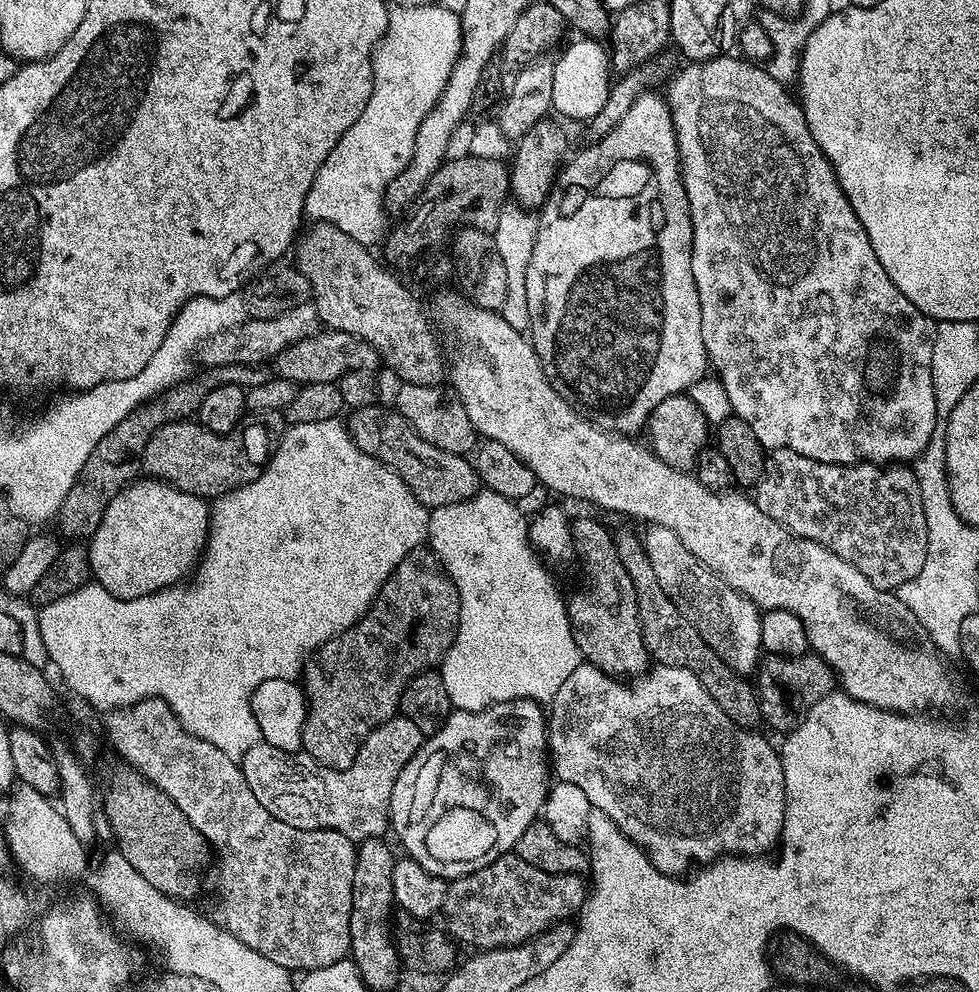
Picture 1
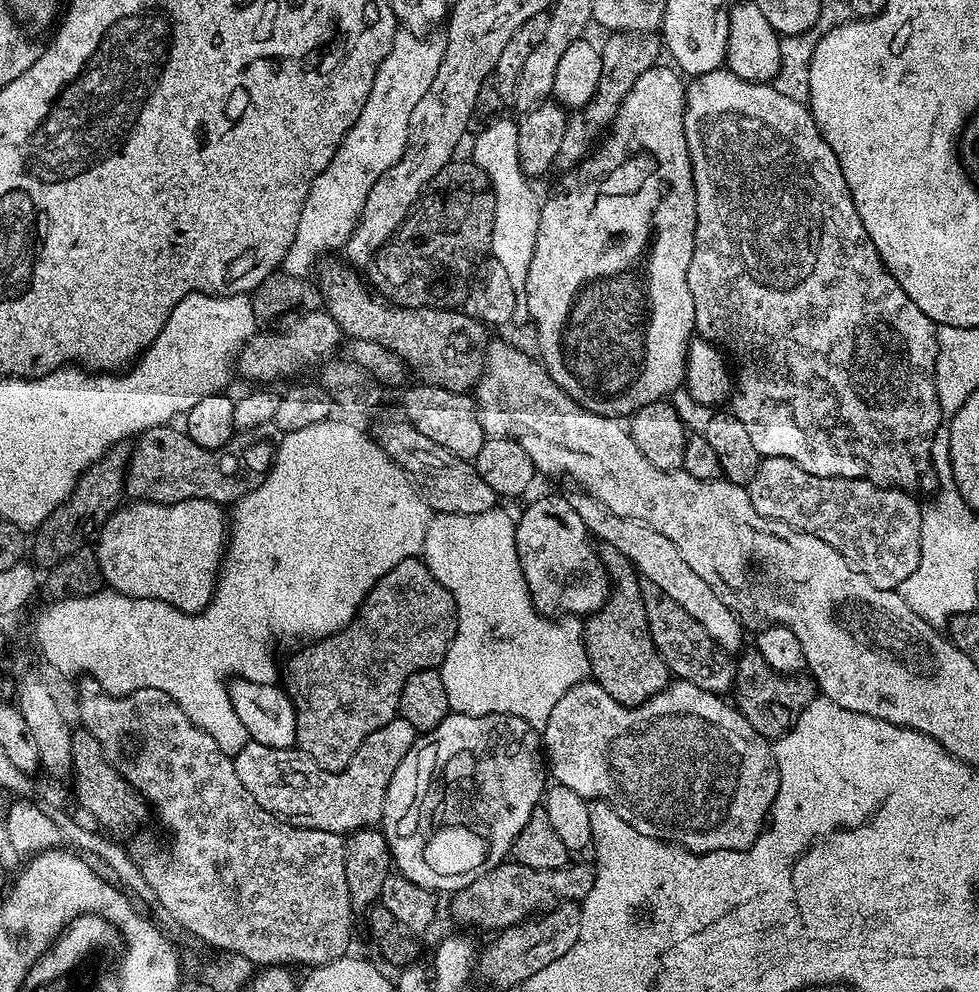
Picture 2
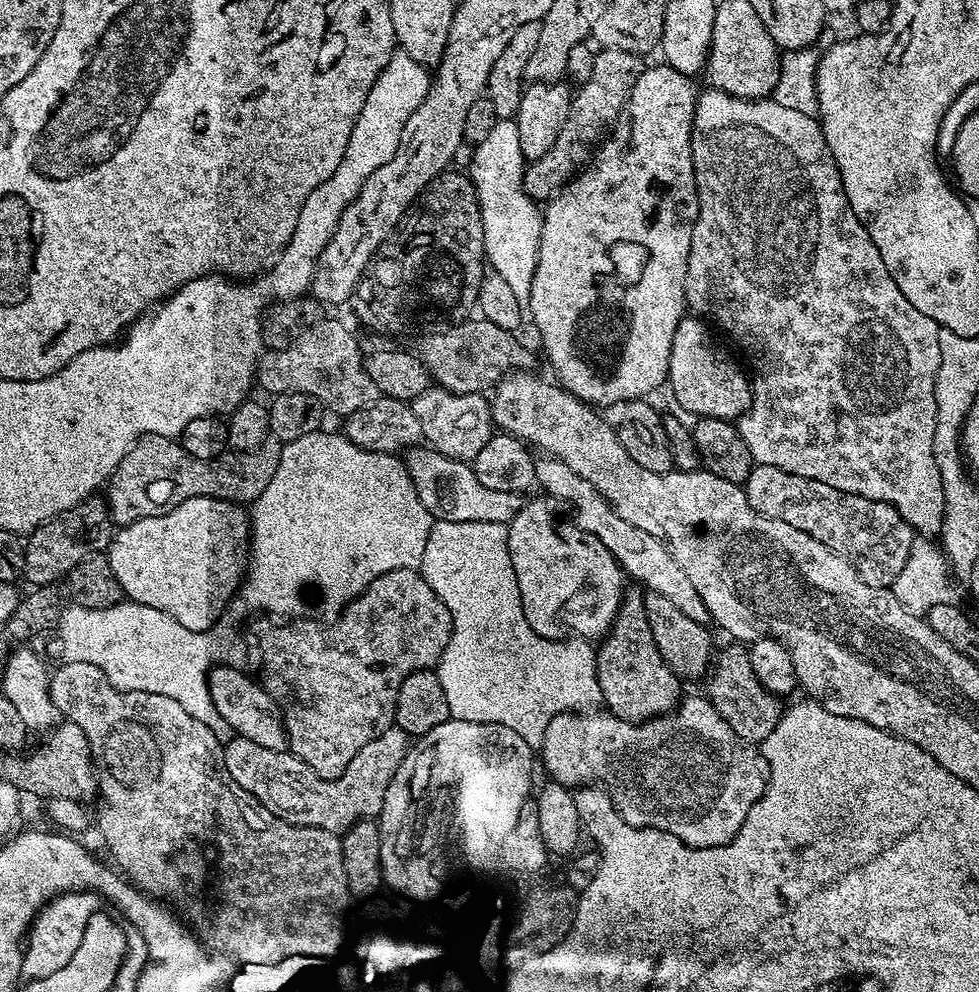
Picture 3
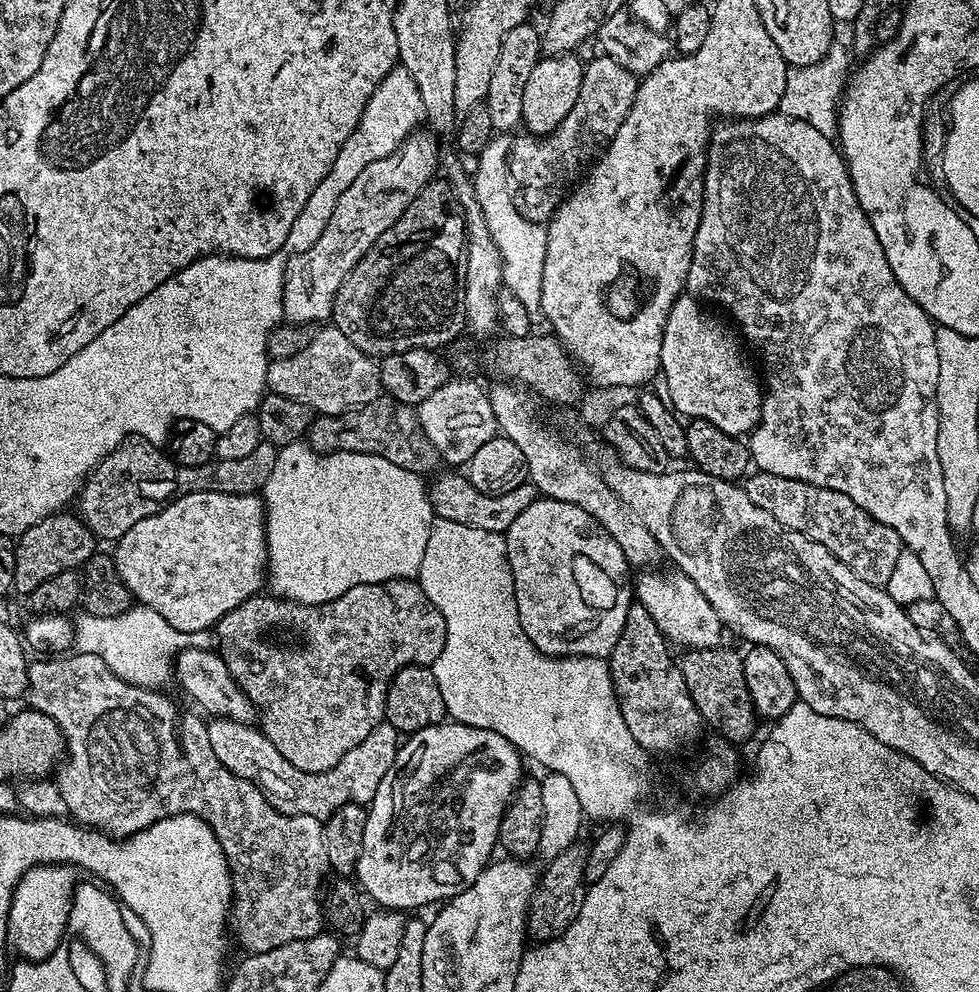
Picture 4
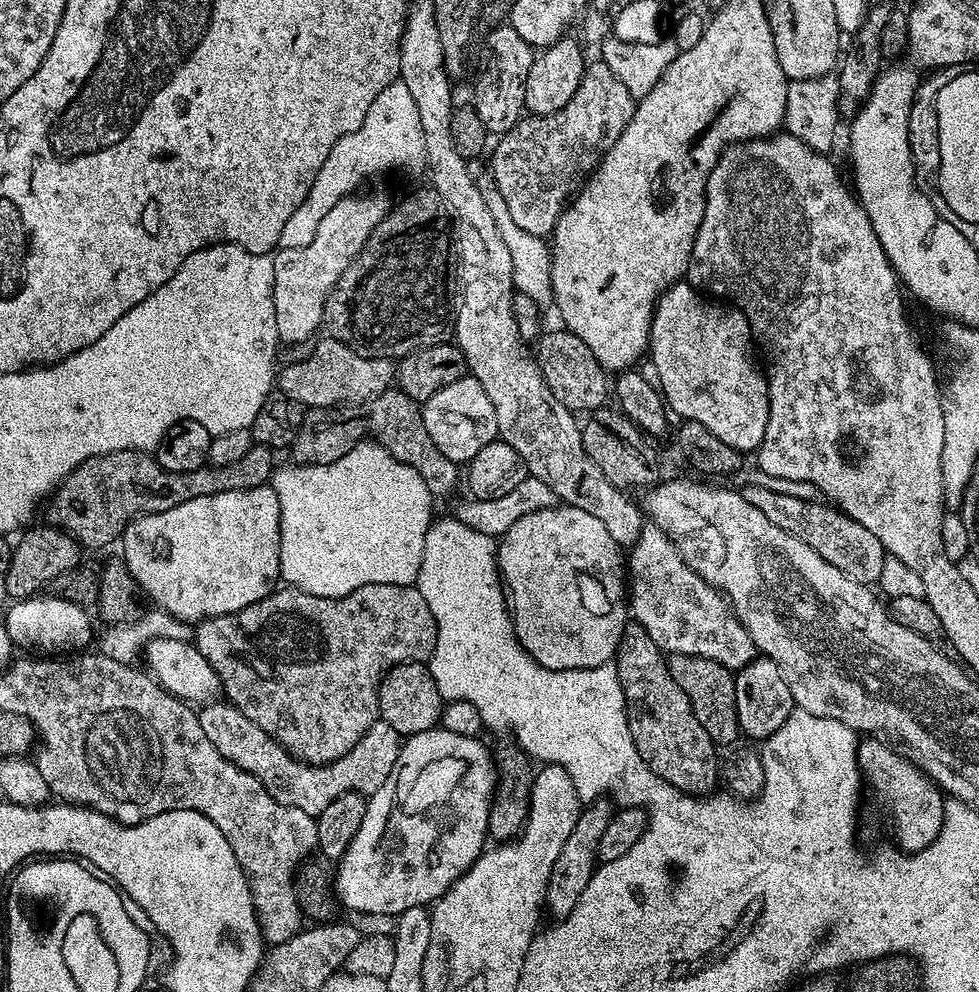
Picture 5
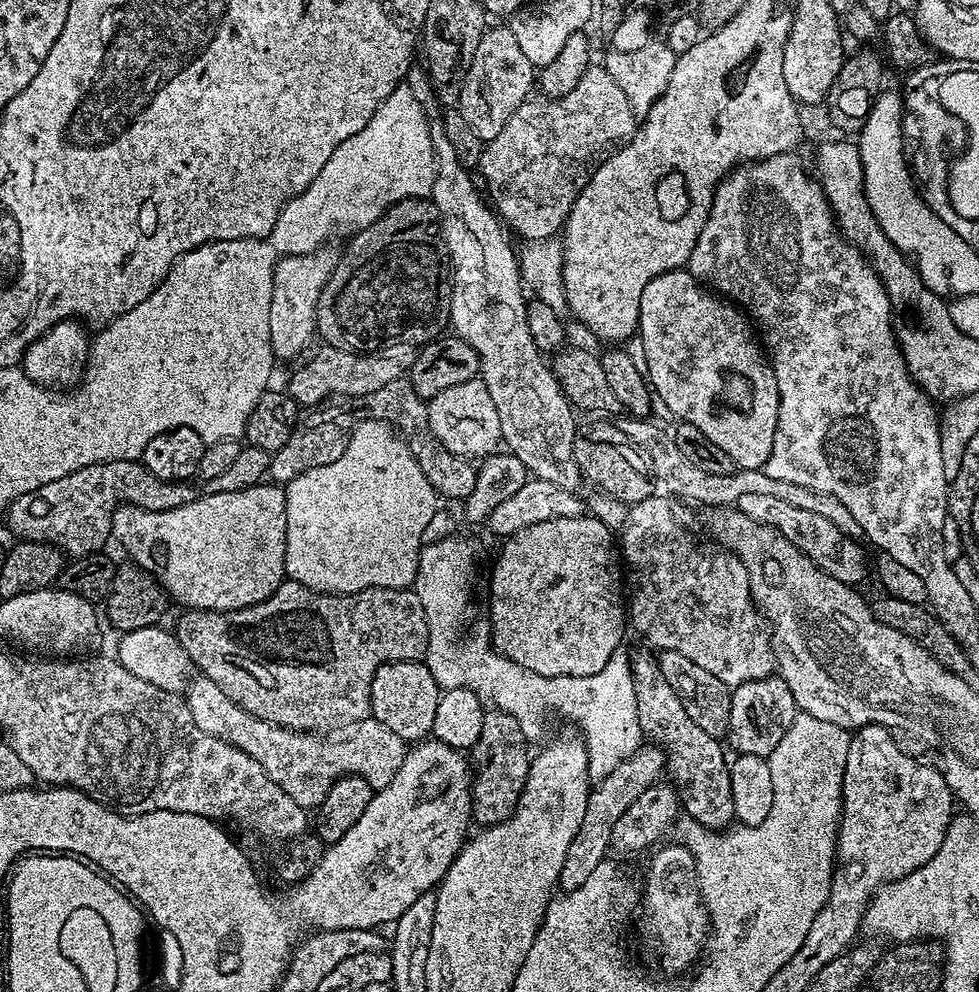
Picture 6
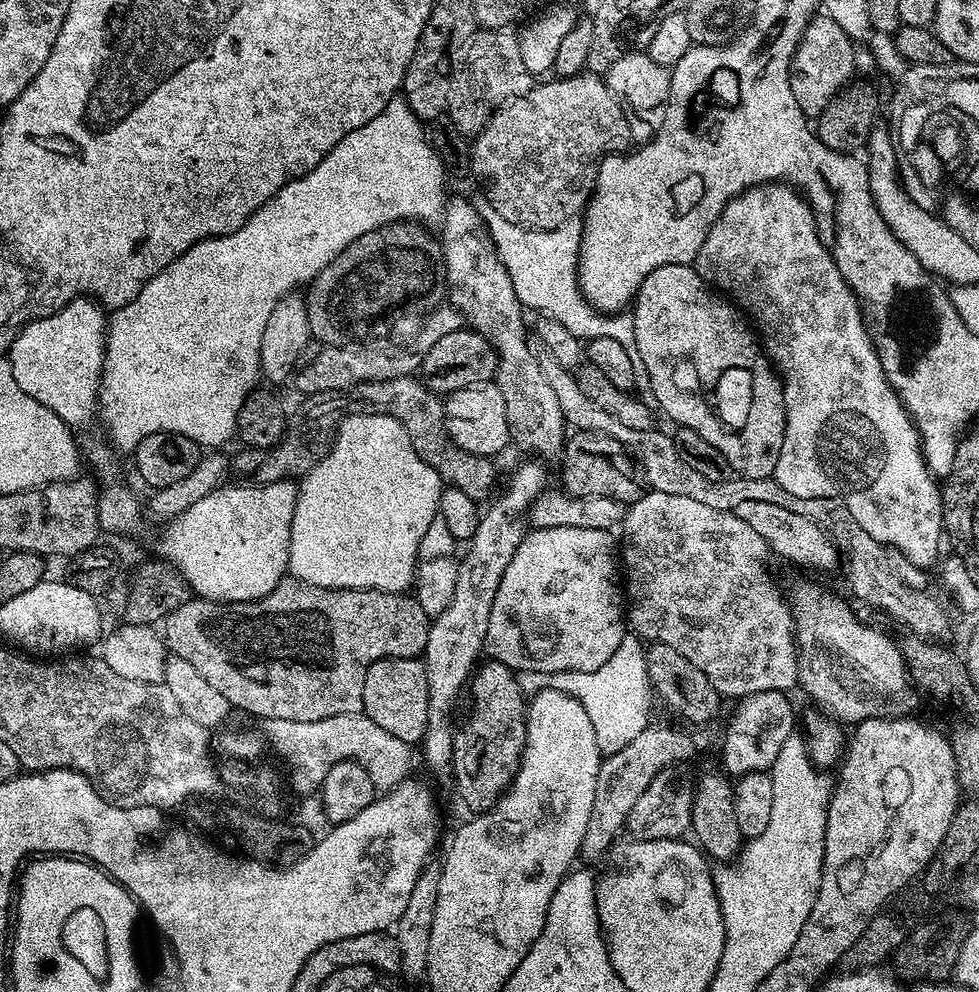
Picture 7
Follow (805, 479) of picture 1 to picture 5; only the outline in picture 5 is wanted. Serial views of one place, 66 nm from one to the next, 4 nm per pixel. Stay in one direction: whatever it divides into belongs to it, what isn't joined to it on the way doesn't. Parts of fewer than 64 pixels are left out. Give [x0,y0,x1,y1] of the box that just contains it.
[742,484,886,586]

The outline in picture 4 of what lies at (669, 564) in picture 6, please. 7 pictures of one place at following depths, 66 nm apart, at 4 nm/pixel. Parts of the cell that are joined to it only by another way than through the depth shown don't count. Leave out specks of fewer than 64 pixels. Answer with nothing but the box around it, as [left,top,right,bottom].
[634,570,726,650]

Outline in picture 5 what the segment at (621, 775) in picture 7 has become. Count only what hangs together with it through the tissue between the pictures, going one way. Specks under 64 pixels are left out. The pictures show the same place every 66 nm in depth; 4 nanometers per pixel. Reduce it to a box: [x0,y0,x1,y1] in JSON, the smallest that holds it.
[546,799,614,918]

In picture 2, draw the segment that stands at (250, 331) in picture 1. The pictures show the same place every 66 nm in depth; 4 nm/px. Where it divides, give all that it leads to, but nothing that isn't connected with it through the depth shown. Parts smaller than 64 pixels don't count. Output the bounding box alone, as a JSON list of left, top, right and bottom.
[235,310,342,386]

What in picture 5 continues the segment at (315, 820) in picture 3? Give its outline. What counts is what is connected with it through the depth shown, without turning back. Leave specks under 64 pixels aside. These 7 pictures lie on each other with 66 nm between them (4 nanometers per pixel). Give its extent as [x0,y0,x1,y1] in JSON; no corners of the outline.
[198,702,402,817]

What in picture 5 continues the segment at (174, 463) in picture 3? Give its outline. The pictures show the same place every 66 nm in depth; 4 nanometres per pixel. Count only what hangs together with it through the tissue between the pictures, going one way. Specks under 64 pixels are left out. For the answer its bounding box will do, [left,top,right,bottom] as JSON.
[48,446,274,549]

